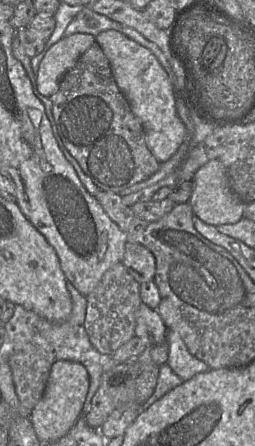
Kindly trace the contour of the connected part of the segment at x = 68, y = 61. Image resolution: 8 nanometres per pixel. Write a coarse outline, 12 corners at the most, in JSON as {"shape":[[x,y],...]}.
{"shape":[[75,33],[53,44],[39,64],[38,91],[56,93],[64,74],[95,39]]}

